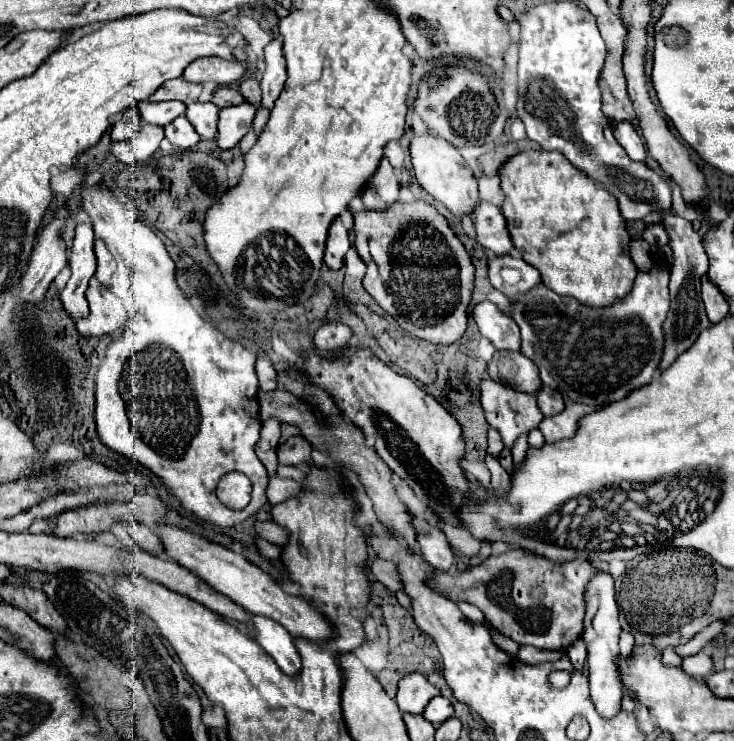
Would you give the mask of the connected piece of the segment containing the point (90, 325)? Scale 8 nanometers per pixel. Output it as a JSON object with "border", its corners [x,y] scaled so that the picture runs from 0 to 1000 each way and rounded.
{"border":[[[125,378],[117,402],[123,410],[123,424],[114,432],[106,432],[104,437],[109,453],[144,453],[166,443],[166,437],[172,435],[172,421],[161,399],[155,399],[147,389]]]}

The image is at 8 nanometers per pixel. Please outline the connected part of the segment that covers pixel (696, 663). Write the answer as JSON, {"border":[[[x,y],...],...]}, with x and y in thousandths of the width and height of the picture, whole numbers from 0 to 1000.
{"border":[[[951,880],[929,893],[929,904],[943,915],[959,915],[970,904],[970,888],[962,880]]]}

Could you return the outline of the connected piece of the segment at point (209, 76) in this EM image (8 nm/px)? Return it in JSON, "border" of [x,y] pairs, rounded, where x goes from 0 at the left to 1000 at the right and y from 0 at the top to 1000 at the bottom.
{"border":[[[270,78],[251,94],[256,111],[292,111],[297,116],[311,116],[335,100],[335,89],[327,81],[305,78]]]}

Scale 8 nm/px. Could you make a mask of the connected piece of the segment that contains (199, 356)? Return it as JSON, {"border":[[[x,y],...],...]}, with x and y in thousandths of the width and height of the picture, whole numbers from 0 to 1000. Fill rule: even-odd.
{"border":[[[117,248],[112,267],[114,283],[125,294],[128,316],[144,327],[153,345],[169,351],[180,367],[180,381],[191,383],[188,424],[180,429],[166,456],[147,467],[144,483],[131,507],[131,583],[142,602],[177,615],[215,642],[226,661],[245,675],[253,691],[302,715],[316,713],[322,704],[346,696],[362,680],[360,664],[365,656],[365,640],[346,613],[354,588],[351,513],[346,502],[349,480],[332,464],[313,459],[270,424],[237,378],[240,359],[229,337],[213,318],[210,308],[191,297],[183,275],[163,275],[147,254]],[[312,637],[330,637],[343,650],[343,675],[332,688],[313,688],[294,672],[298,646]]]}

